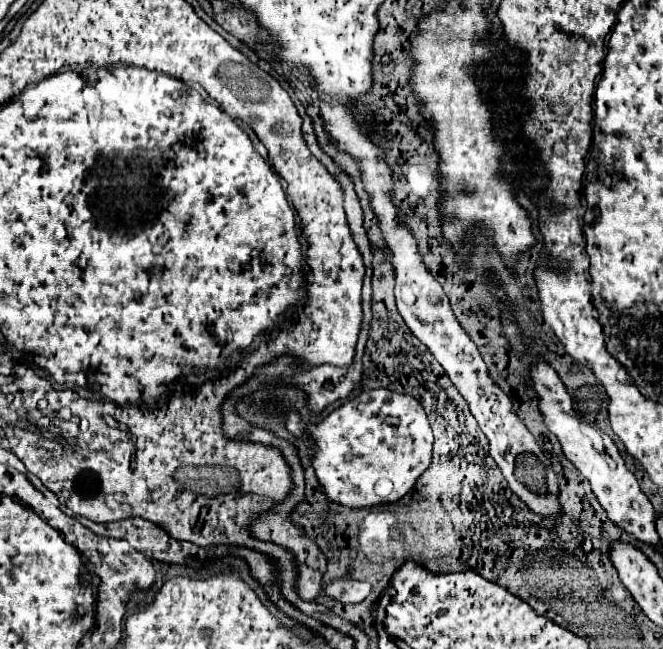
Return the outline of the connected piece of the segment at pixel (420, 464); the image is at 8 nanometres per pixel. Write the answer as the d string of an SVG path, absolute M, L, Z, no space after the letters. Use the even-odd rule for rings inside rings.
M389 389L361 391L349 403L343 403L341 407L331 411L327 419L317 425L305 422L295 411L289 411L285 427L291 435L305 437L315 443L311 465L315 469L315 477L319 481L319 487L323 489L323 495L329 499L329 503L339 503L349 509L371 509L399 501L415 485L419 475L431 465L433 431L421 403L411 395L395 393Z

